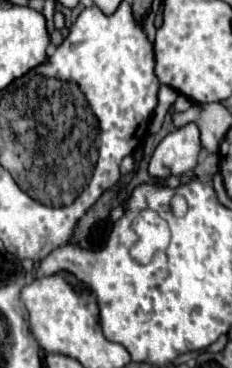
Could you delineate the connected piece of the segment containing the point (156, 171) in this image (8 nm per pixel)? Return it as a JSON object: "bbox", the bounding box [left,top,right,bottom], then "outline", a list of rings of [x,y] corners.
{"bbox":[148,123,200,179],"outline":[[[194,123],[180,127],[178,131],[166,135],[160,145],[156,147],[148,173],[154,179],[166,179],[170,175],[184,175],[192,171],[198,163],[198,153],[200,153],[200,131]]]}

